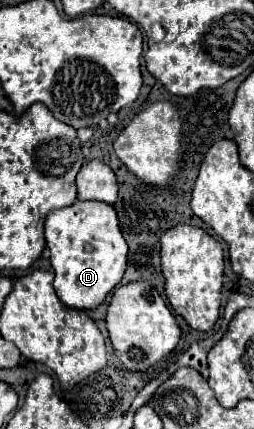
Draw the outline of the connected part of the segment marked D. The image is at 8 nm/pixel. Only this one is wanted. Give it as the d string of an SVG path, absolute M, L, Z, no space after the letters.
M77 199L69 207L55 209L45 219L45 239L51 249L51 267L55 273L53 285L57 297L65 305L75 309L95 309L123 279L127 265L127 243L121 235L113 205Z

